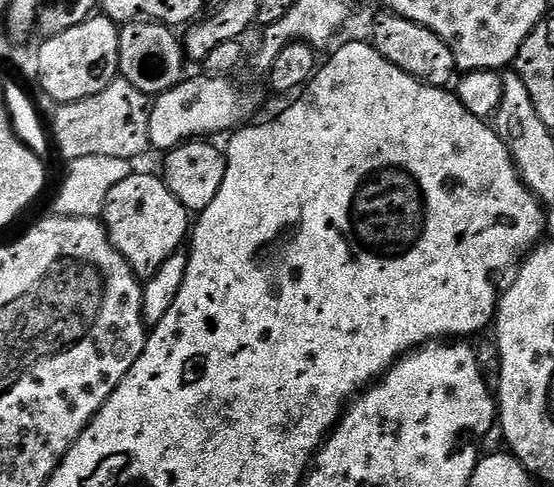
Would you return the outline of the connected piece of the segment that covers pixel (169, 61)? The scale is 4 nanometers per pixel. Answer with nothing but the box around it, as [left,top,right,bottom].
[119,19,185,99]

